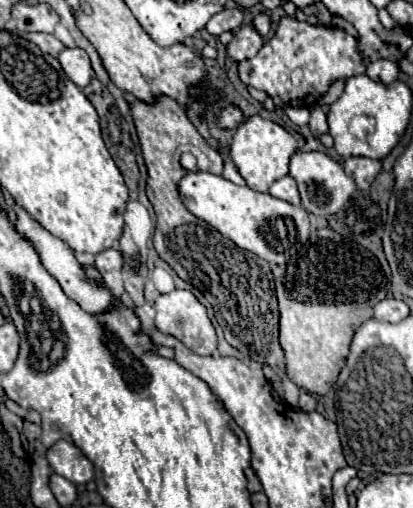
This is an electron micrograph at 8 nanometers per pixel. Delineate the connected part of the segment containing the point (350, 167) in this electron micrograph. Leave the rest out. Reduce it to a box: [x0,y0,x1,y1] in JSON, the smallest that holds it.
[344,157,382,191]

